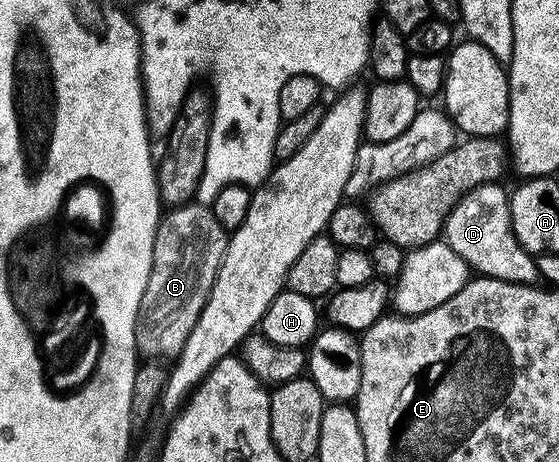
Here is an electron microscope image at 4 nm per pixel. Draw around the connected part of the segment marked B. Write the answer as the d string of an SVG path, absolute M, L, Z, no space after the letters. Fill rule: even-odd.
M190 205L170 210L162 218L157 230L151 279L147 281L147 293L143 293L143 305L139 309L137 318L137 354L142 360L176 360L187 345L187 337L191 337L191 329L195 329L211 297L211 289L215 289L215 281L219 277L219 269L225 260L231 235L216 220L213 210L208 206L197 206Z

